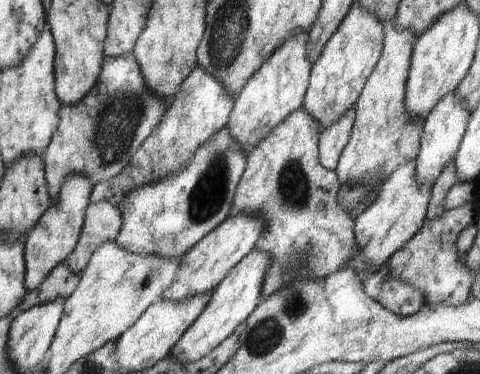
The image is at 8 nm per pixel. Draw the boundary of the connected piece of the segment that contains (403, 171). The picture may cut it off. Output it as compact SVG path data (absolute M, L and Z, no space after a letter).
M415 161L397 166L389 178L378 186L379 192L375 200L356 215L353 228L353 240L359 250L357 256L349 258L341 268L351 268L357 274L357 280L362 283L369 272L379 273L383 264L395 254L423 226L425 210L431 196L431 182L415 180Z

